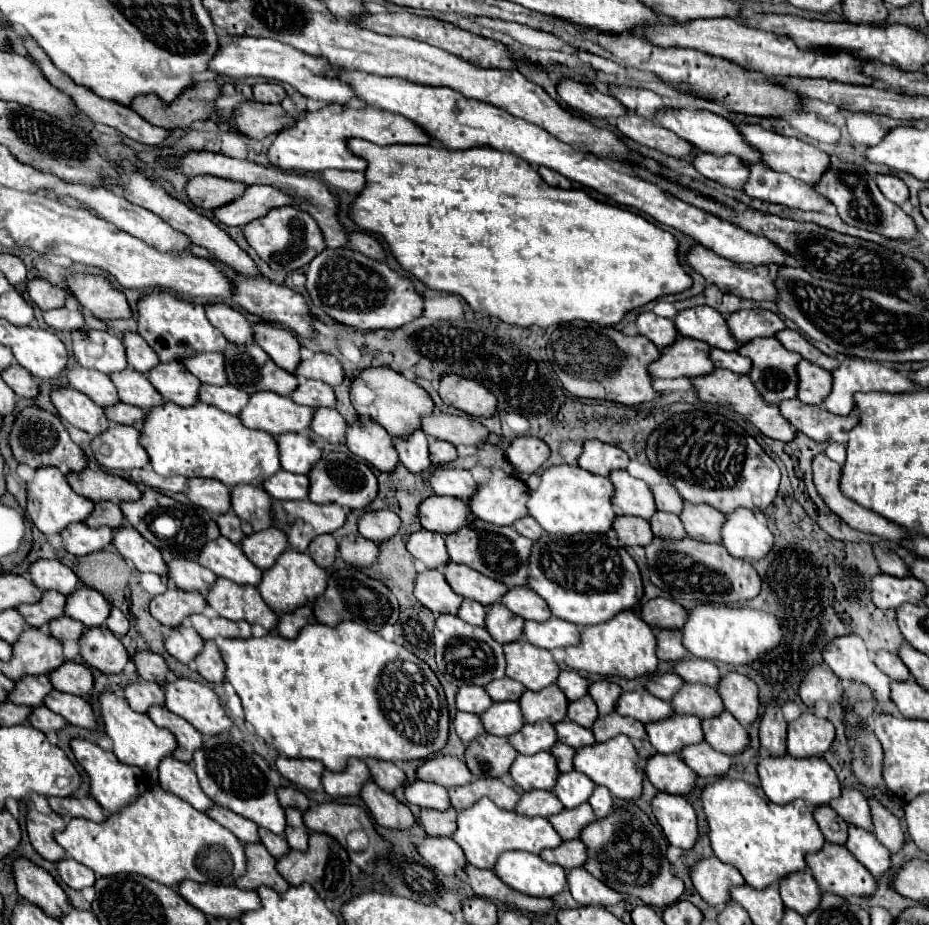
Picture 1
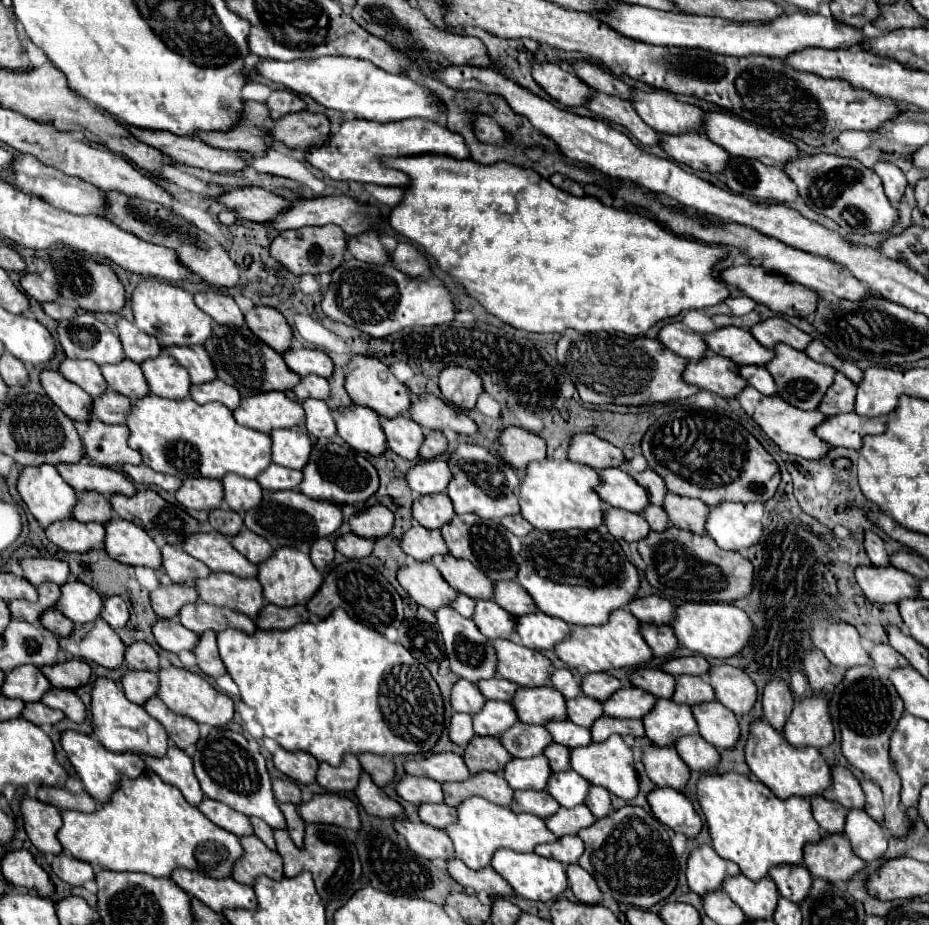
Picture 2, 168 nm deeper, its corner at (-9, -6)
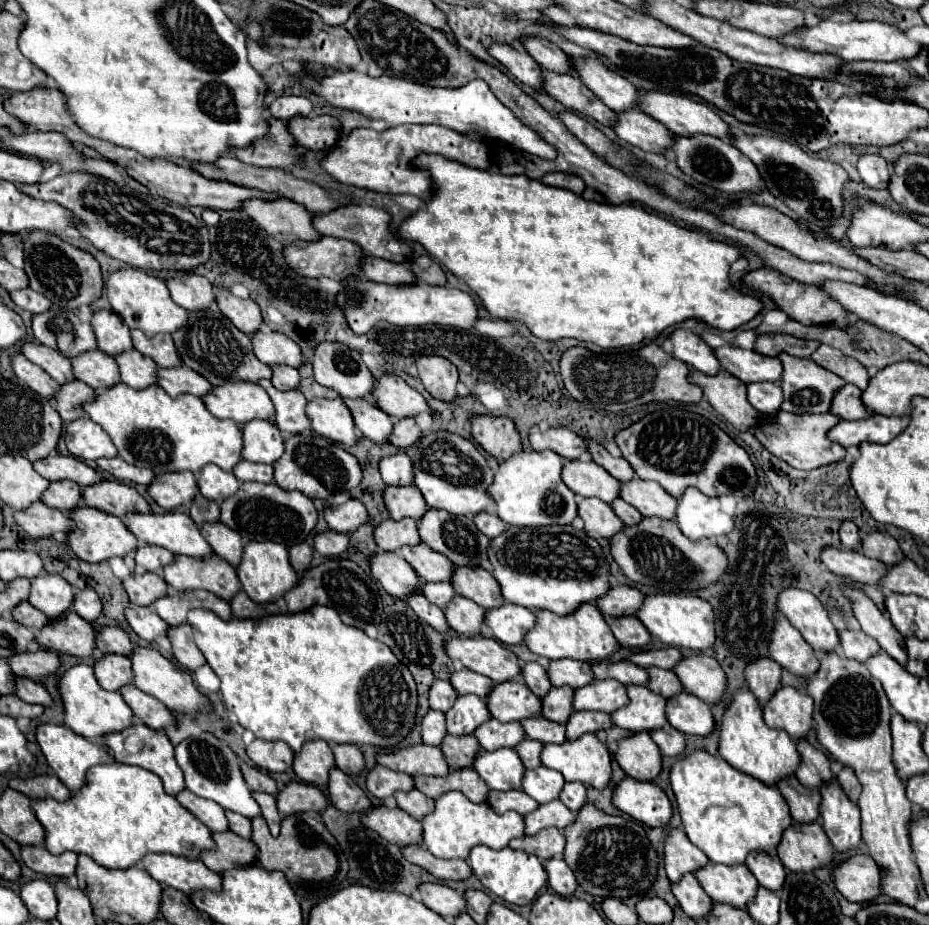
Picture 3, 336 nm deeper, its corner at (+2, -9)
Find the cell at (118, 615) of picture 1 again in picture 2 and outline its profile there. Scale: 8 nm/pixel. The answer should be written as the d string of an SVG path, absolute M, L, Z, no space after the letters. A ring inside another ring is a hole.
M105 597L103 599L103 609L101 609L101 619L105 619L113 629L119 629L127 623L129 619L129 609L121 597Z

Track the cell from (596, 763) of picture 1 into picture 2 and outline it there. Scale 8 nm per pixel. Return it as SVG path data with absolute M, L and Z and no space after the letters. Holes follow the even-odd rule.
M611 735L603 743L591 743L585 747L571 749L571 769L577 771L591 785L605 787L607 791L615 793L621 799L633 799L639 791L639 781L637 781L637 773L633 765L635 761L633 761L631 747L627 747L619 735Z

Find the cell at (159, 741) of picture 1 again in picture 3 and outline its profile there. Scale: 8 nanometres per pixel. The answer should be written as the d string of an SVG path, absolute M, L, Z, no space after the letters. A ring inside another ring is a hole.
M86 664L72 666L70 670L64 672L58 686L64 700L66 726L70 726L76 734L84 738L104 738L108 734L122 732L134 724L134 712L128 708L128 704L124 704L122 694L100 688L92 666L86 666Z

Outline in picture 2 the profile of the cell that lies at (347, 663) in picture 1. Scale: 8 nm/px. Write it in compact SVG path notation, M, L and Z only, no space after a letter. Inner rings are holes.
M335 609L331 617L325 617L317 623L307 621L303 625L293 625L291 629L257 629L253 635L243 633L239 629L223 629L217 633L217 647L219 655L227 667L227 673L233 677L233 681L239 687L241 699L245 705L255 709L255 719L261 723L265 737L275 739L283 749L287 751L307 751L311 753L317 761L325 761L329 765L339 765L343 759L343 753L375 753L375 755L417 755L417 753L427 753L431 747L437 743L441 731L443 731L443 699L441 691L431 677L429 669L421 665L403 645L399 643L389 643L381 633L357 623L351 619L343 609Z

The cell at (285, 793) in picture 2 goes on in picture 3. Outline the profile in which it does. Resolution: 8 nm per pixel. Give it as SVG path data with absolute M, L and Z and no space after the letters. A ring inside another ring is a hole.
M242 762L242 772L244 772L244 778L246 778L246 784L248 784L254 792L266 792L266 794L276 796L278 786L276 786L276 782L274 782L268 774L264 774L262 770L258 770L258 768L254 768L254 766L248 766L248 764L244 764L244 762Z

